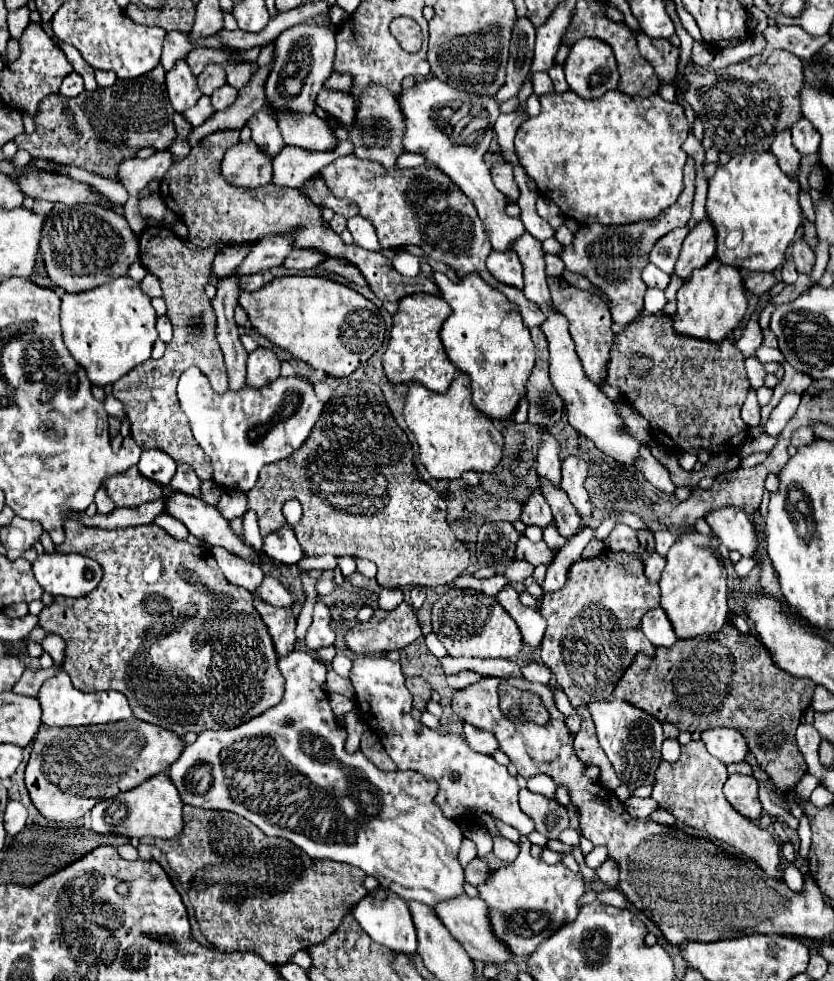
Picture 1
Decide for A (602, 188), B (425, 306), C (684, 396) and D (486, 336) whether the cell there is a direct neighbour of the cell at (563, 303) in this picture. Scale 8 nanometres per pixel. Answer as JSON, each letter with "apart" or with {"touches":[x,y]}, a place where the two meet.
{"A":"apart","B":"apart","C":{"touches":[608,358]},"D":"apart"}

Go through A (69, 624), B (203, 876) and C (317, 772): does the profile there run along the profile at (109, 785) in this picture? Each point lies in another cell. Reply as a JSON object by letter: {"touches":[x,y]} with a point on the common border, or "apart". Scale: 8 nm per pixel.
{"A":{"touches":[158,726]},"B":"apart","C":{"touches":[177,758]}}

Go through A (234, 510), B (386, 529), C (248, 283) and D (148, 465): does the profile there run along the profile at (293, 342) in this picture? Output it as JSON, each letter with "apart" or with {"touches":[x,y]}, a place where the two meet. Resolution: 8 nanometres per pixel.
{"A":"apart","B":{"touches":[339,376]},"C":{"touches":[253,290]},"D":"apart"}

